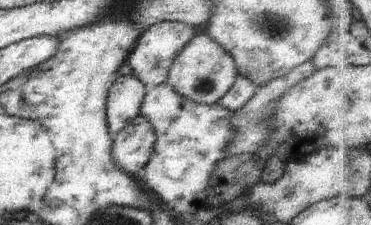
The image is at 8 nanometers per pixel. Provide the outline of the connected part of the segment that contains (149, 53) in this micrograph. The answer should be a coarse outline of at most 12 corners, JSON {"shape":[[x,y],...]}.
{"shape":[[162,21],[142,30],[126,64],[147,88],[167,82],[194,29]]}

